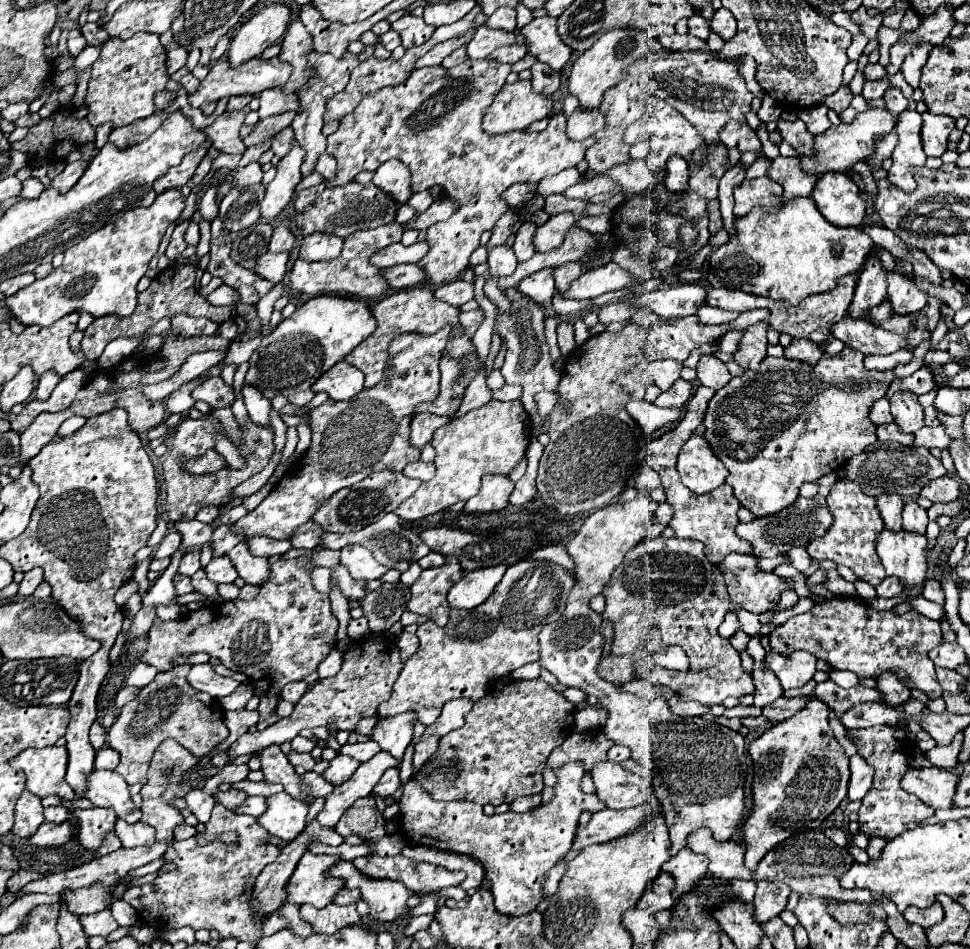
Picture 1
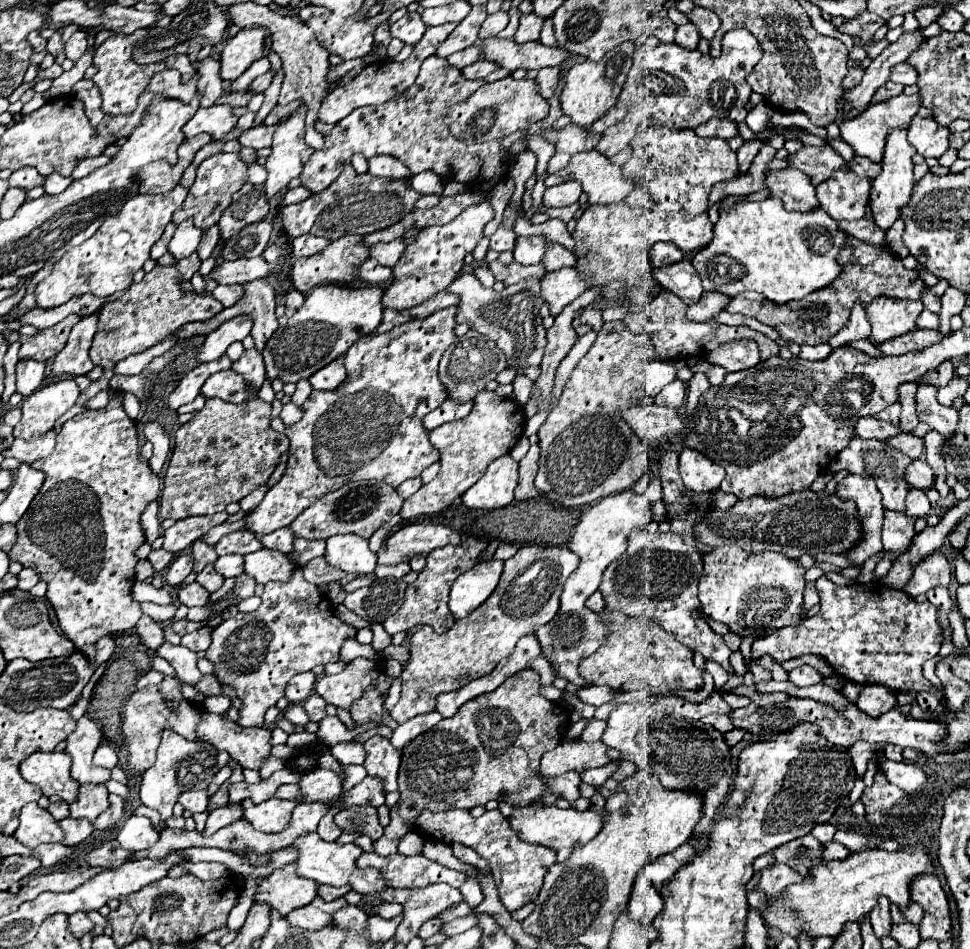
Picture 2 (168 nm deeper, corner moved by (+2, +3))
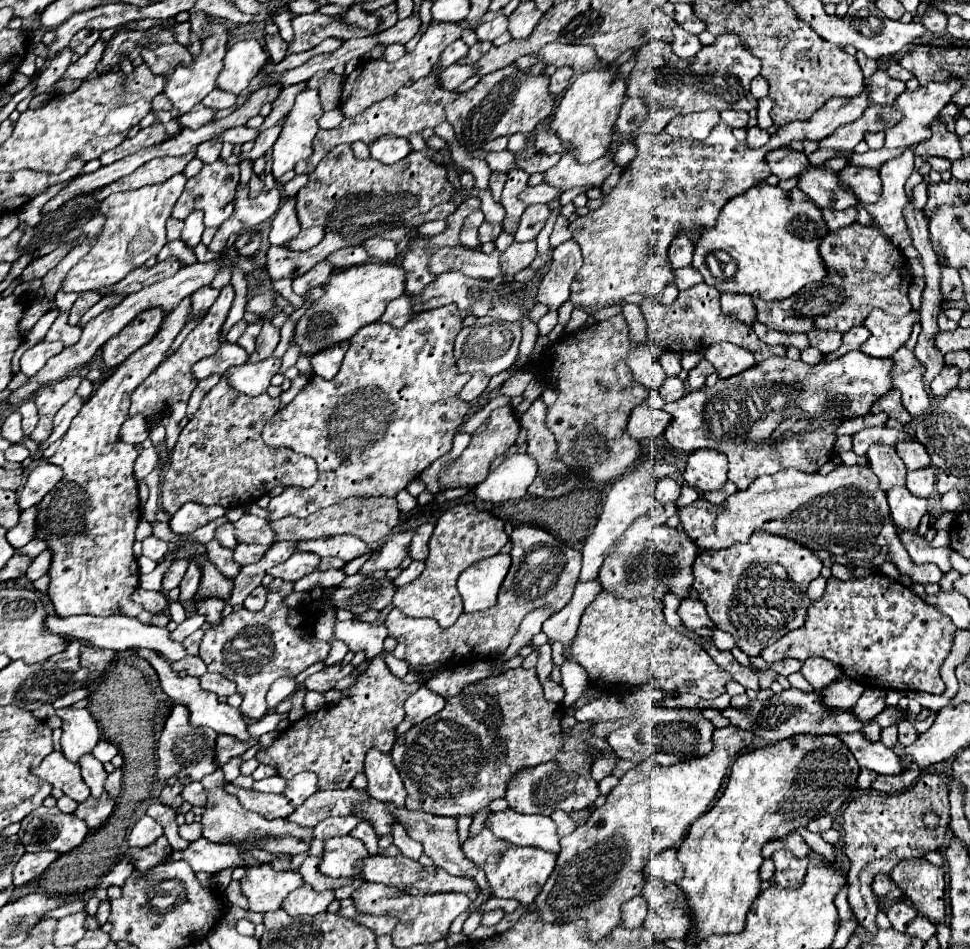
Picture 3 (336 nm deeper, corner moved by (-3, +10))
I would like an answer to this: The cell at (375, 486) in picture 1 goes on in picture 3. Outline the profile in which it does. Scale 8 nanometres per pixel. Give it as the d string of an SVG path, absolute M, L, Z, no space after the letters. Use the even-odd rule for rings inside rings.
M352 497L342 499L326 509L320 509L308 517L284 517L280 521L270 523L276 531L278 541L306 541L306 539L320 539L328 535L350 534L358 535L367 544L374 544L392 532L400 517L398 501L394 497Z

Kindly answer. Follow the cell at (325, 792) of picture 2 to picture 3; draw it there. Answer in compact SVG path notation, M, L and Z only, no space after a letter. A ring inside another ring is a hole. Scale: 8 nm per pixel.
M298 773L296 777L292 777L288 781L288 787L284 789L284 795L294 807L298 807L310 795L314 795L316 791L318 791L318 775L314 775L314 773Z

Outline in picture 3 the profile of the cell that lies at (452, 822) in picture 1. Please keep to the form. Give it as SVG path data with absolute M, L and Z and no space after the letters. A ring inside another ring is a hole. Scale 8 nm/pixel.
M488 827L482 829L480 835L466 841L462 845L462 851L468 859L472 859L478 867L486 871L486 877L496 897L518 899L522 905L530 905L534 901L534 897L542 891L556 863L556 855L540 851L538 847L516 847L512 843L504 843L504 839L496 839L496 835L492 835Z

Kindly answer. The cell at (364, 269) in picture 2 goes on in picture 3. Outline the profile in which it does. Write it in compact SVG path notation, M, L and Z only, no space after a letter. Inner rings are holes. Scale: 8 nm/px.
M346 247L346 249L340 249L332 255L328 255L328 261L336 269L350 269L350 267L360 267L360 265L372 263L376 259L372 255L368 255L368 251L364 247Z

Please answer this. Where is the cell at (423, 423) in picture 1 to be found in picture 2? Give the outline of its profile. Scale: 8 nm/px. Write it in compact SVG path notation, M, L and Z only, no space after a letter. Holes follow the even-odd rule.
M447 398L439 408L435 408L431 414L423 418L423 424L427 430L435 430L437 426L465 418L473 410L473 402L455 402L453 398Z

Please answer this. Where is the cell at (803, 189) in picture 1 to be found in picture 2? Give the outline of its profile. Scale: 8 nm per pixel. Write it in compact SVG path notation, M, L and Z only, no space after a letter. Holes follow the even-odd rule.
M825 144L821 148L803 146L797 154L787 156L787 160L791 162L793 168L799 168L805 174L809 174L809 178L811 178L811 182L815 182L815 186L821 184L823 180L827 180L835 170L839 170L847 164L841 158L841 154L837 154L833 150L831 144Z

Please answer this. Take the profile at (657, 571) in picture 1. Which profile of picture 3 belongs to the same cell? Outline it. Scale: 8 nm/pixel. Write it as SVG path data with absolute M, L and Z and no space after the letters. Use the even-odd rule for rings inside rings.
M640 517L608 551L608 557L598 573L598 581L602 583L604 591L614 593L616 597L622 599L648 597L662 601L666 593L688 597L694 585L692 563L698 557L698 553L700 549L692 543L692 539L688 539L682 527L668 525L650 527L650 519Z

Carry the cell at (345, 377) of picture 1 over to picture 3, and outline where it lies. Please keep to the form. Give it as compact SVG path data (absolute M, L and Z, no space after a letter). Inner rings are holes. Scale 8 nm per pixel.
M348 341L344 343L338 343L336 347L328 347L316 355L310 357L312 361L312 367L314 367L314 373L320 375L322 379L332 379L336 377L336 373L340 371L340 365L342 365L342 359L348 351Z

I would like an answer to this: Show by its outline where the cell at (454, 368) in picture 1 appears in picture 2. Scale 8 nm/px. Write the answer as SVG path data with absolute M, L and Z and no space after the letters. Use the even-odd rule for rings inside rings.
M469 330L465 336L455 338L455 342L445 350L439 364L438 375L449 390L449 398L467 402L473 400L479 392L483 392L487 382L495 380L495 376L505 368L507 368L507 356L497 348L497 344L487 336L481 336L479 332Z

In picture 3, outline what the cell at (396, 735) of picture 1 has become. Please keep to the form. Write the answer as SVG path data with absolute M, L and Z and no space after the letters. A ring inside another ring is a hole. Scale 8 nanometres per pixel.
M376 747L366 755L366 777L368 777L368 793L378 801L392 801L404 807L406 789L402 779L392 763L392 755L378 751Z

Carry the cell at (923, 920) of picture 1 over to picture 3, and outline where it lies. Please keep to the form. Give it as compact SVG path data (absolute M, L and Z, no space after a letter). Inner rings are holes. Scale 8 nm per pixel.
M894 903L888 911L886 911L886 915L888 915L888 919L890 919L890 923L892 923L892 927L896 929L896 931L904 931L904 927L906 927L906 923L910 923L912 919L916 919L918 917L918 911L914 909L914 907L910 907L910 905L906 905L906 903Z

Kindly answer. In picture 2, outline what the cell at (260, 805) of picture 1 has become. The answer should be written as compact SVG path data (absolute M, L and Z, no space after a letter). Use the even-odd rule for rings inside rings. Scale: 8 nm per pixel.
M229 804L229 806L221 806L217 810L213 810L207 818L207 824L205 824L205 830L201 832L203 836L211 836L213 832L217 832L219 828L235 822L243 818L243 810L241 810L241 804Z

